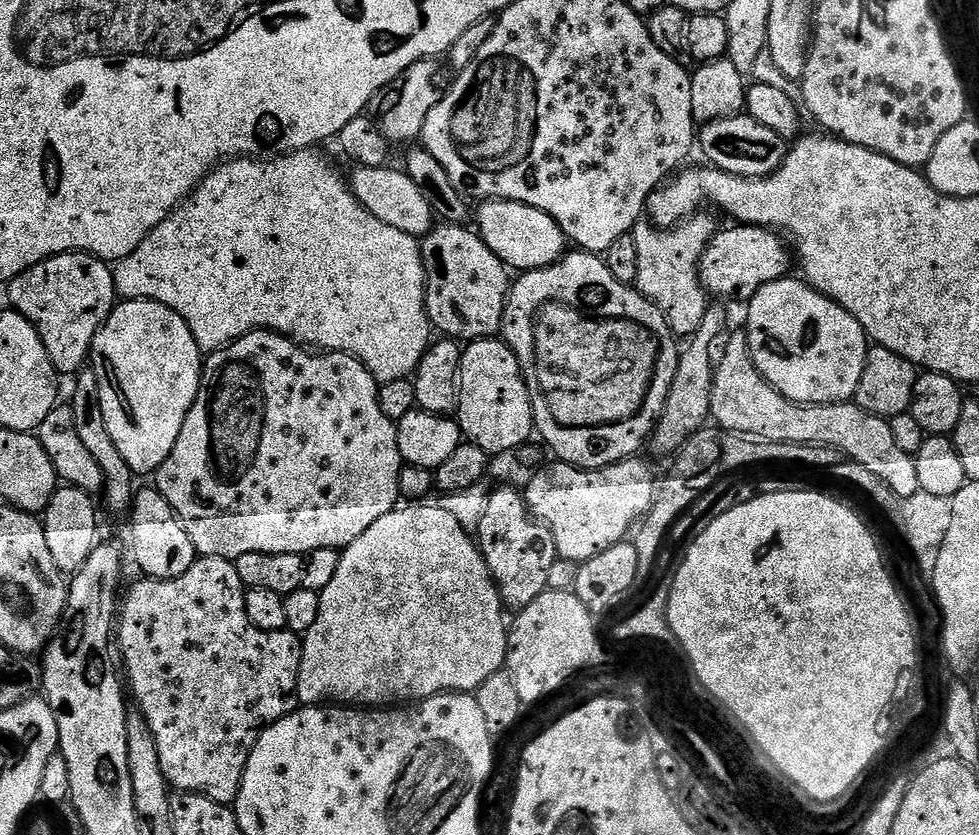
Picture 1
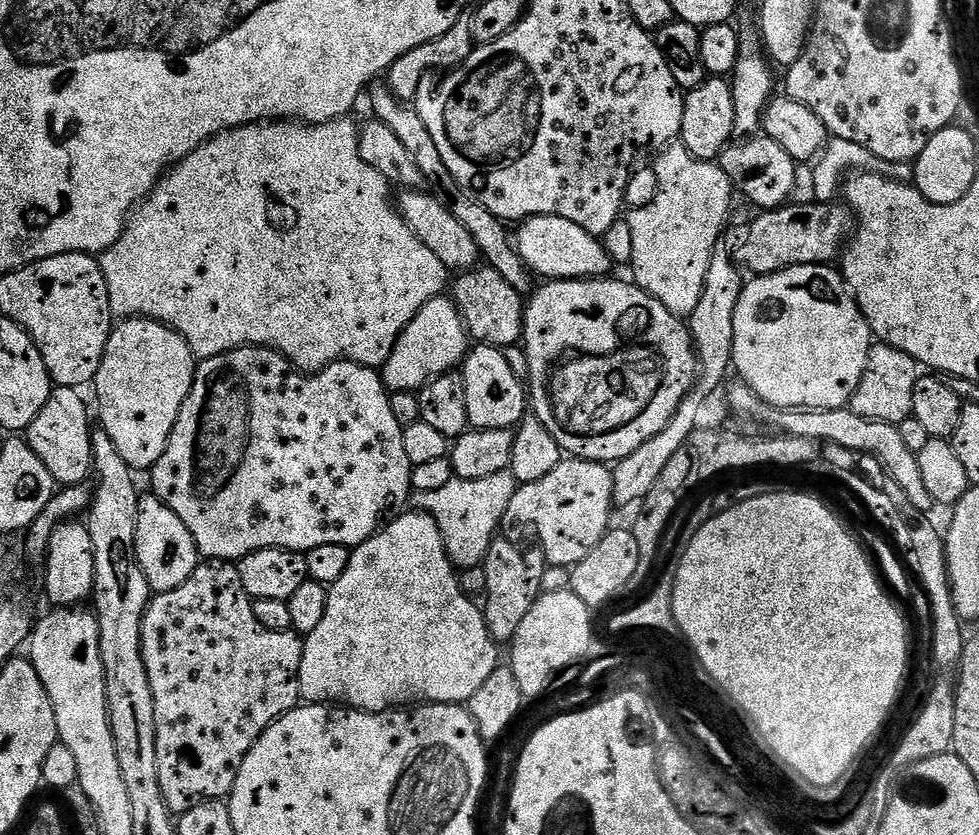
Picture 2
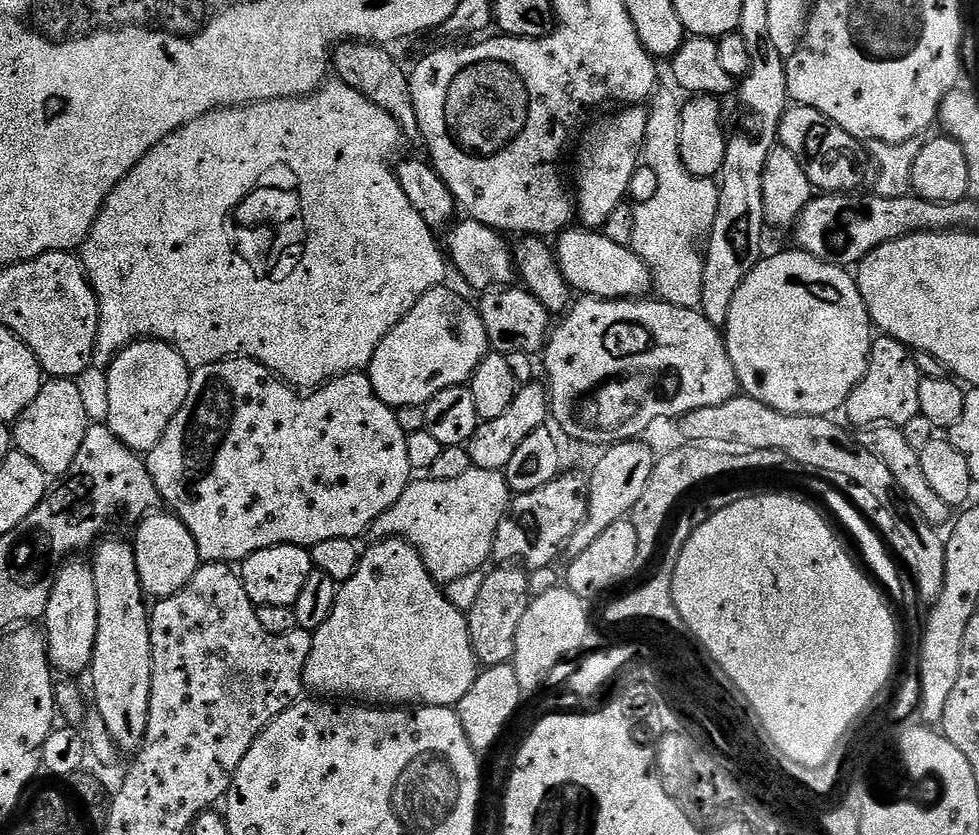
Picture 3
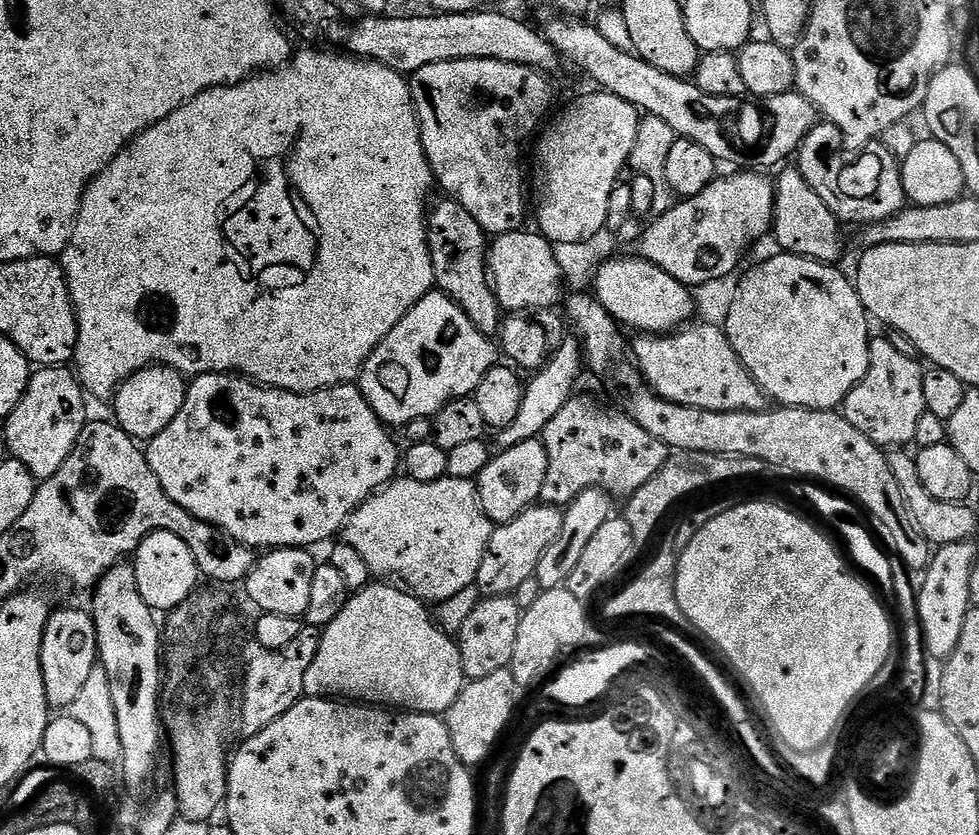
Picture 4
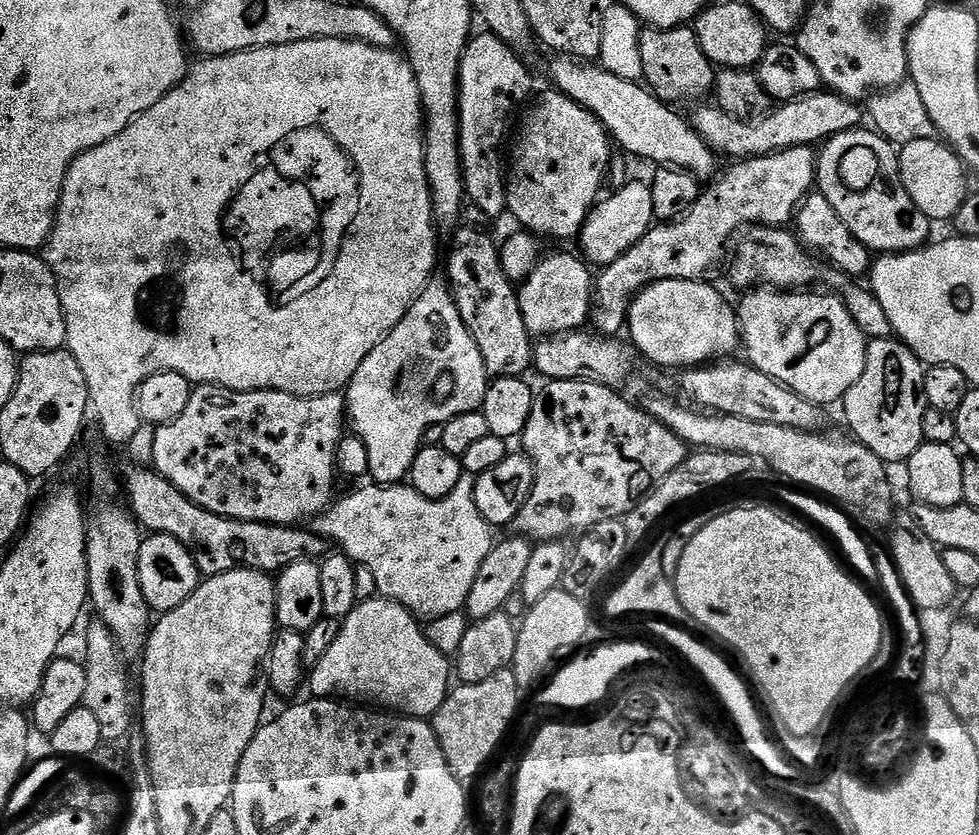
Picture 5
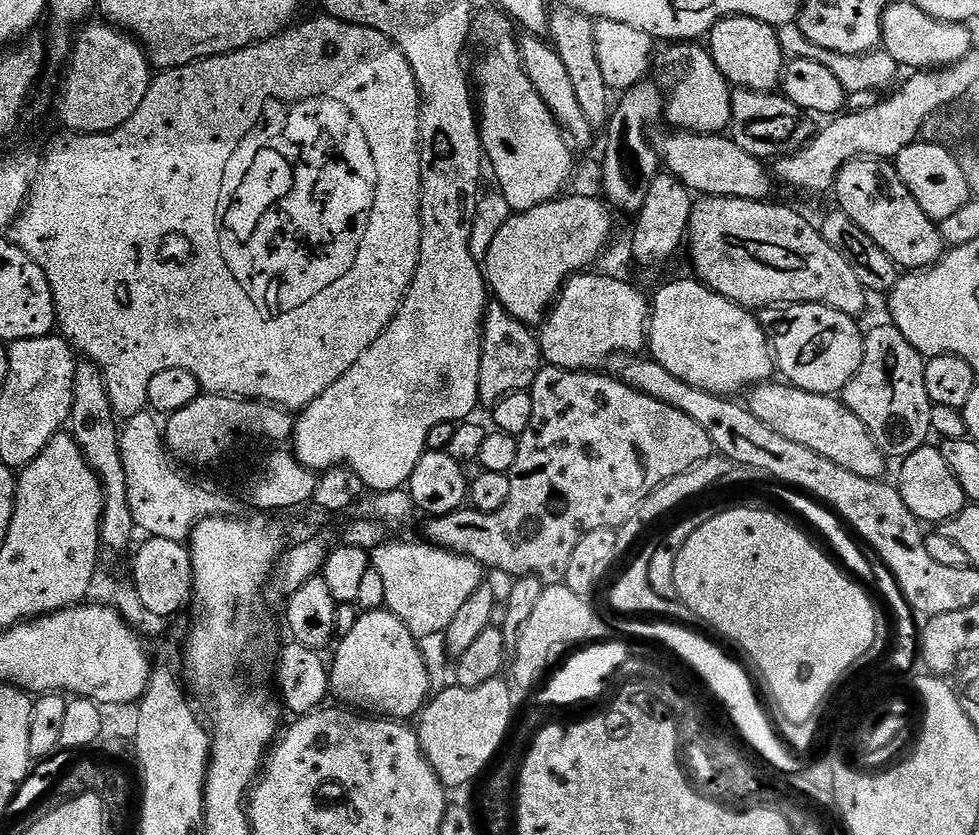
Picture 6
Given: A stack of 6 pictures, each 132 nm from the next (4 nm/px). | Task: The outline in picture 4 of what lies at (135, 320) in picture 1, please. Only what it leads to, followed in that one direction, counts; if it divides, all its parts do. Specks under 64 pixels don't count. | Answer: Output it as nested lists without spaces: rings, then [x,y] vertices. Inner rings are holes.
[[[153,366],[136,372],[125,384],[121,384],[114,393],[116,400],[115,423],[126,434],[130,434],[137,442],[153,440],[174,418],[178,418],[178,410],[182,410],[186,380],[181,373],[172,368]]]

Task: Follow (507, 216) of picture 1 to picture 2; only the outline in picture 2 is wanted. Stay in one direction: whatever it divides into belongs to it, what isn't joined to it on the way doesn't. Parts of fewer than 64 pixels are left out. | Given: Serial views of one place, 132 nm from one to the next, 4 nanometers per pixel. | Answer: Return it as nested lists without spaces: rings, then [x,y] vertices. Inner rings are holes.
[[[532,216],[529,220],[519,225],[520,233],[515,233],[514,243],[520,252],[520,257],[528,265],[529,269],[537,277],[549,280],[591,280],[593,278],[604,278],[613,271],[612,259],[606,254],[603,243],[597,237],[591,236],[582,226],[570,222],[567,218],[557,216]]]

